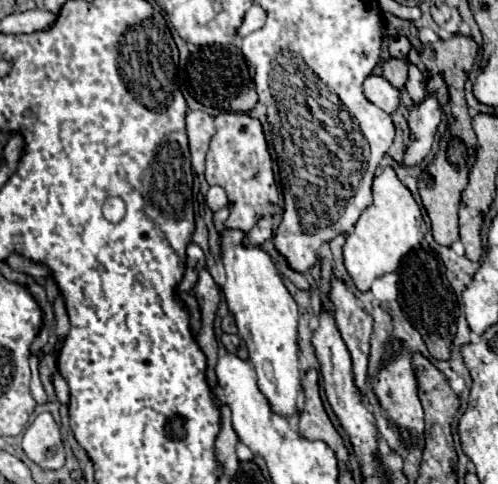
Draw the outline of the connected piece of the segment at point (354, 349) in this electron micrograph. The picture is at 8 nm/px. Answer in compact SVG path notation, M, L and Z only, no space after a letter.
M331 278L329 300L335 306L335 324L345 340L349 354L353 358L353 374L359 390L365 388L367 360L369 360L369 336L373 330L373 318L357 304L355 294L339 278Z

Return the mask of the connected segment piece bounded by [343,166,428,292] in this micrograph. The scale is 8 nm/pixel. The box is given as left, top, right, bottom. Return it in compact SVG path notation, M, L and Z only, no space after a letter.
M391 166L383 168L373 180L373 204L359 216L343 248L345 268L349 270L355 286L361 292L366 292L371 288L375 278L395 272L401 258L411 248L420 245L427 230L427 224L409 188L397 178Z

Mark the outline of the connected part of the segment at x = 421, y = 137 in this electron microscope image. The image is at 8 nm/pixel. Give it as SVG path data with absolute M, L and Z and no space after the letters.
M427 96L421 104L415 104L409 110L409 126L411 126L411 144L405 152L405 164L413 166L425 158L431 150L433 136L441 122L441 112L435 96Z

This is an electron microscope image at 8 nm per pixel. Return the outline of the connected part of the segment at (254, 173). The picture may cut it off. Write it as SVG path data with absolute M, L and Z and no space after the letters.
M221 112L215 116L215 128L217 134L211 140L207 154L205 180L211 186L221 186L227 192L227 198L233 202L233 210L223 226L249 232L259 218L279 212L279 192L275 186L267 140L261 122L241 112Z

